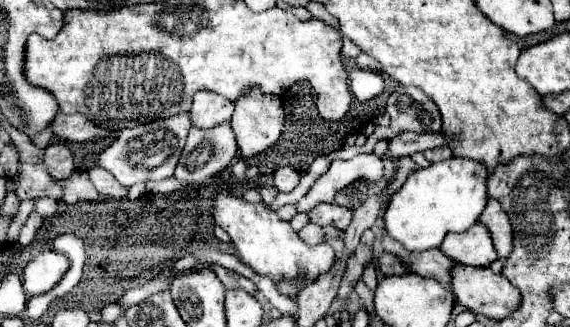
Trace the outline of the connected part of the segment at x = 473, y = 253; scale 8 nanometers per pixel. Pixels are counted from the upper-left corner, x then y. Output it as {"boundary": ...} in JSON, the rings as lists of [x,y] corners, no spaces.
{"boundary":[[[476,223],[468,227],[468,231],[446,235],[440,249],[452,259],[464,265],[490,265],[498,259],[496,249],[492,245],[492,237],[486,225]]]}

